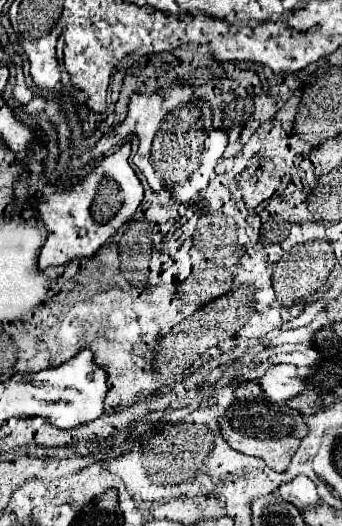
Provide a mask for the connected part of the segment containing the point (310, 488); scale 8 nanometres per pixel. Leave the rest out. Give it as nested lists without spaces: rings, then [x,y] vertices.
[[[298,475],[296,479],[292,479],[290,483],[280,485],[280,495],[282,499],[290,501],[294,507],[304,509],[304,507],[316,507],[316,503],[320,501],[318,493],[316,493],[316,485],[314,481],[310,481],[304,475]]]

